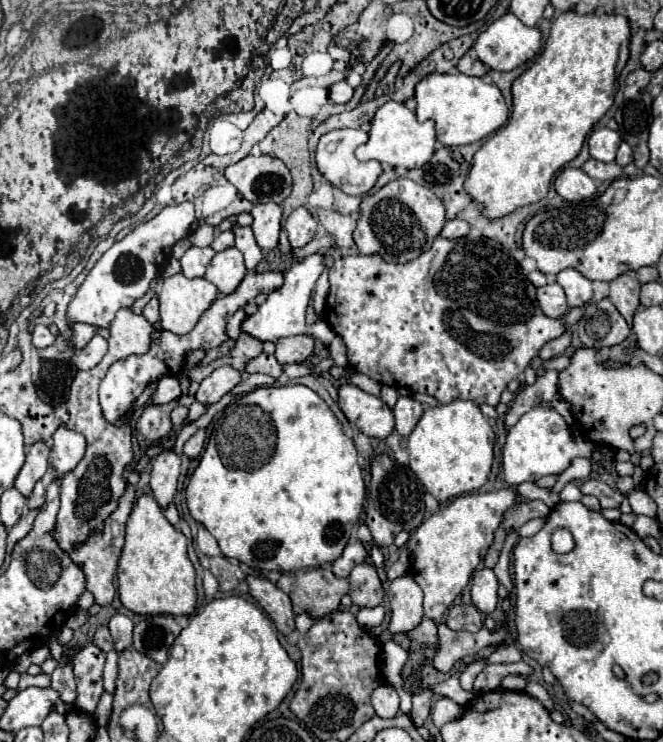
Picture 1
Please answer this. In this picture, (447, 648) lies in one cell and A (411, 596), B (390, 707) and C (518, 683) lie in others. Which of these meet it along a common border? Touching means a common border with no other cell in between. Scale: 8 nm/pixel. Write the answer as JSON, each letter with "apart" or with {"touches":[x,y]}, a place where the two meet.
{"A":"apart","B":"apart","C":"apart"}

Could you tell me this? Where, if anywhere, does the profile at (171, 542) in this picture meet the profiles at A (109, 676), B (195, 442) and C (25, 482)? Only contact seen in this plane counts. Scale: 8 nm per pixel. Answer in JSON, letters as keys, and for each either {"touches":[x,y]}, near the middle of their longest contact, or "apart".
{"A":"apart","B":"apart","C":"apart"}

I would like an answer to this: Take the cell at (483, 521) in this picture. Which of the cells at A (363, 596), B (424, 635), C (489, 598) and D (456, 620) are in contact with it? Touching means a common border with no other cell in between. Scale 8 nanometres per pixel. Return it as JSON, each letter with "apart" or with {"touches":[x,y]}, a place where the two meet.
{"A":"apart","B":{"touches":[431,619]},"C":{"touches":[473,572]},"D":{"touches":[448,610]}}

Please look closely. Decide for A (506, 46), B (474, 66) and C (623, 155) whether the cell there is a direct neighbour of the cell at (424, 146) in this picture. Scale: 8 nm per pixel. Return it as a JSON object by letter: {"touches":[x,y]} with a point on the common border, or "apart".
{"A":"apart","B":"apart","C":"apart"}

